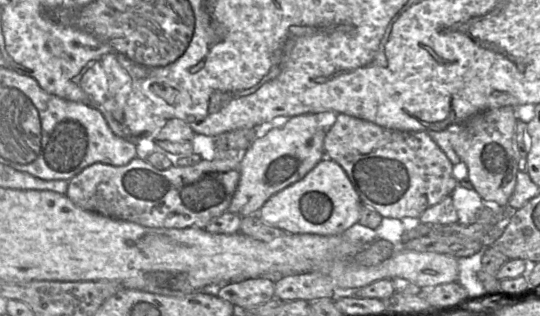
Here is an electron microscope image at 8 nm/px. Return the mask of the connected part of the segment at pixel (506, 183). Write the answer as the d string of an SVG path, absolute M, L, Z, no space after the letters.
M503 106L481 111L456 126L446 128L451 131L450 142L453 149L468 167L468 179L473 188L485 202L496 202L502 207L508 205L519 172L515 154L515 127L517 121L514 107Z

